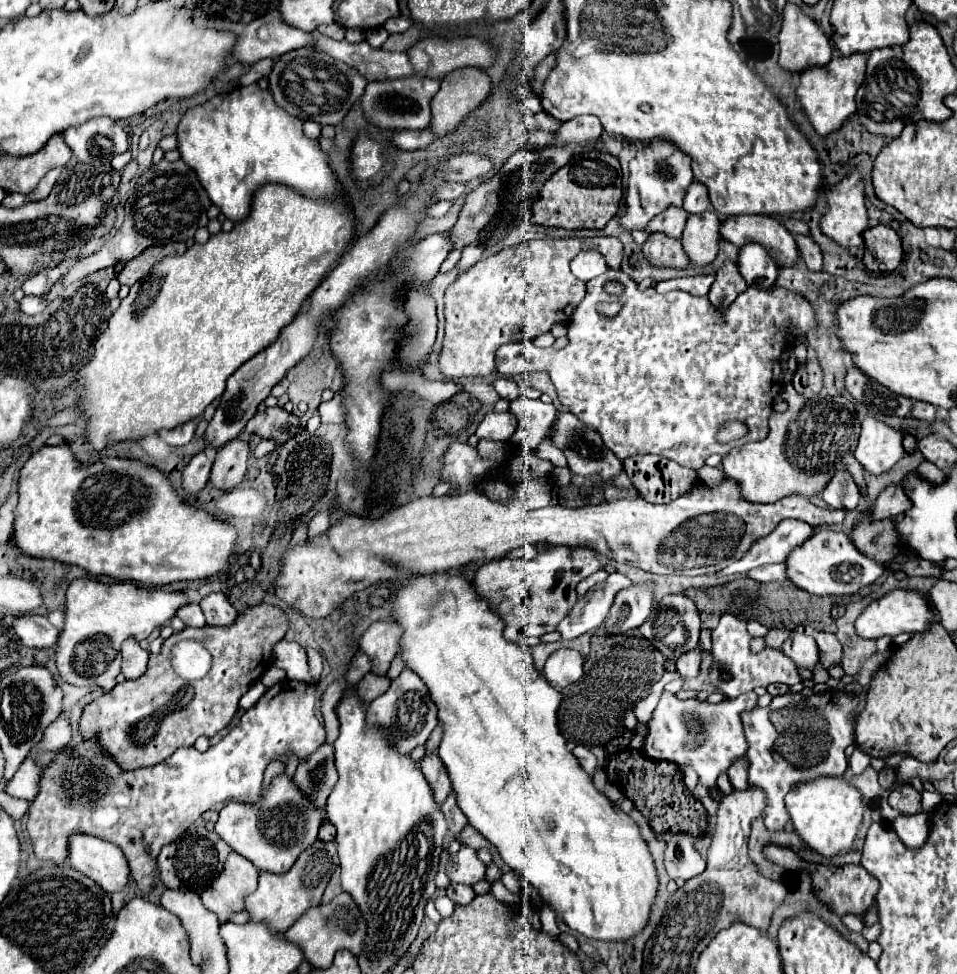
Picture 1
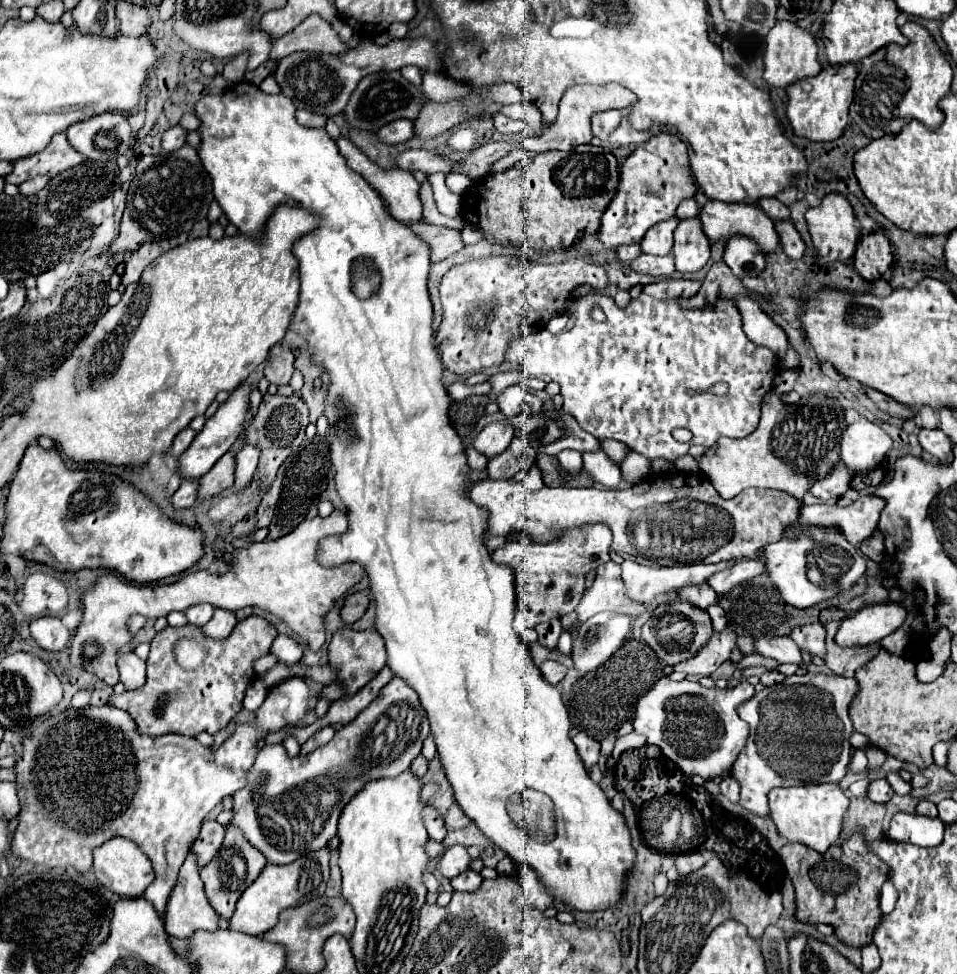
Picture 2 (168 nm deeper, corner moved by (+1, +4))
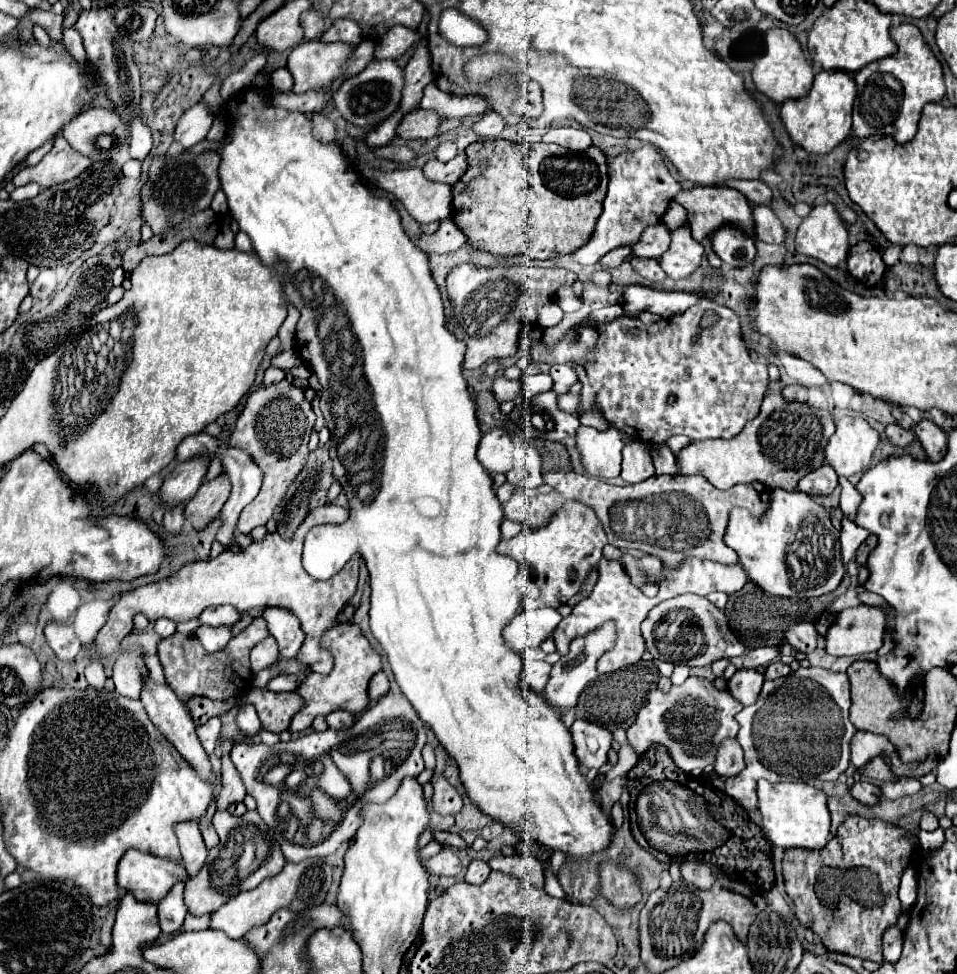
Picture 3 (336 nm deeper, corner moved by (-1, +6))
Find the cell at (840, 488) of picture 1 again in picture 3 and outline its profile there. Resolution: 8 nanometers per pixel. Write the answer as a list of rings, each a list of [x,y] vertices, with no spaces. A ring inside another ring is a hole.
[[[825,463],[821,469],[807,473],[807,475],[799,481],[797,489],[799,489],[799,491],[805,491],[805,493],[809,493],[809,495],[831,495],[833,489],[837,487],[837,479],[839,479],[839,477],[837,477],[835,469]]]

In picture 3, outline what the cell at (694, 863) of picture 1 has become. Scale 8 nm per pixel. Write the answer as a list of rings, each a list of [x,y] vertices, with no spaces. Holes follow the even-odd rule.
[[[683,861],[681,863],[681,873],[683,873],[683,881],[687,885],[693,885],[693,887],[699,887],[699,889],[707,889],[713,885],[713,875],[711,875],[711,869],[707,863],[701,863],[701,861]]]

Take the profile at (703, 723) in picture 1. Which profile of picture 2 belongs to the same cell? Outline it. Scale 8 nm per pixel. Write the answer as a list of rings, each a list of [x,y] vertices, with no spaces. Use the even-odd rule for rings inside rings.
[[[661,677],[651,691],[637,703],[635,731],[647,737],[649,745],[657,745],[687,777],[701,775],[715,779],[729,773],[733,761],[745,747],[749,725],[737,715],[737,707],[751,699],[753,685],[743,681],[733,689],[707,689],[695,681],[671,681]]]

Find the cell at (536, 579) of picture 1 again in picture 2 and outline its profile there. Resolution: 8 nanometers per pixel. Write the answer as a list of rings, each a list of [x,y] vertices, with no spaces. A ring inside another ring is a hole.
[[[581,525],[581,529],[567,529],[557,541],[537,545],[529,537],[509,539],[501,549],[493,551],[495,563],[507,563],[515,569],[519,607],[515,623],[519,627],[535,627],[549,619],[561,619],[571,613],[585,591],[585,575],[609,561],[611,531],[607,525]]]

